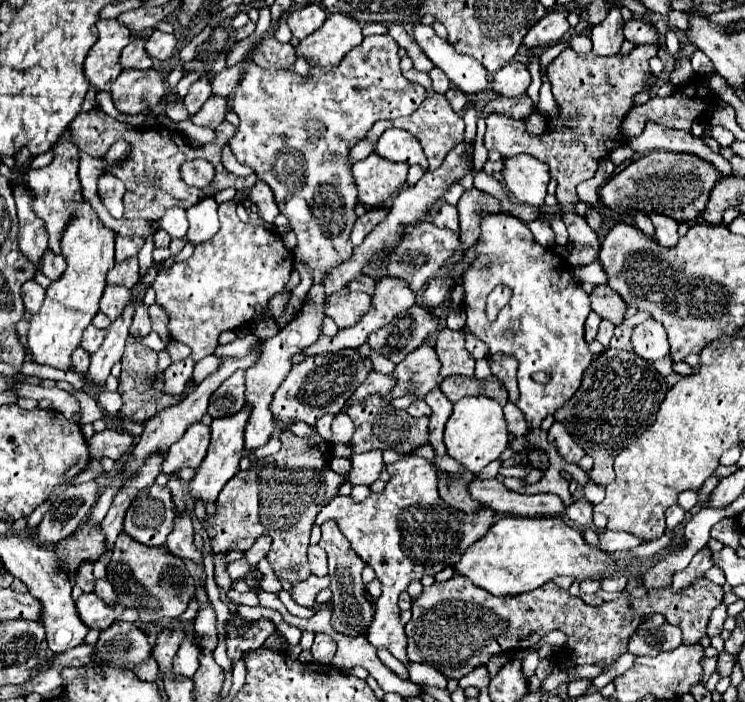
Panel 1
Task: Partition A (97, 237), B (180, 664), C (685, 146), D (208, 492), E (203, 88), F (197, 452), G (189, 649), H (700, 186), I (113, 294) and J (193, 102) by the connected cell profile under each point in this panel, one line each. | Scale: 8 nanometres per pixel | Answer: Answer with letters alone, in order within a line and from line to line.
A
B G
C
D
E J
F
H
I

